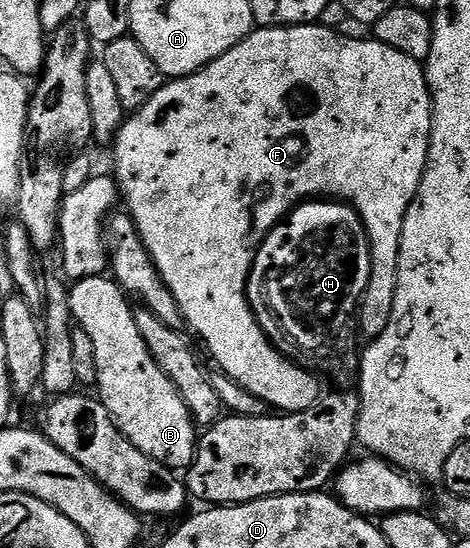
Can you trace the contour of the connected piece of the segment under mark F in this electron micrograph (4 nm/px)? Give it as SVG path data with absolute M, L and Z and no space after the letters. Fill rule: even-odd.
M308 24L306 26L269 26L256 28L247 37L242 38L237 45L229 48L217 60L208 66L202 66L188 78L173 78L164 81L161 89L146 102L138 112L132 113L124 121L119 134L115 137L115 171L122 197L125 199L126 209L135 226L143 237L145 248L155 261L163 283L173 292L175 302L183 313L184 323L192 326L203 337L205 345L211 349L213 357L219 361L218 369L233 381L238 382L253 396L266 402L268 407L288 414L299 414L303 410L320 401L320 379L311 371L303 369L295 362L277 350L259 327L255 313L251 311L251 304L247 300L247 282L251 279L251 265L255 263L255 256L259 247L267 238L267 234L278 226L296 206L308 200L338 200L354 206L367 229L367 238L371 241L371 275L367 291L363 293L363 301L358 312L359 325L362 333L368 334L368 339L374 340L385 332L389 324L389 316L393 316L393 300L397 292L397 264L399 263L399 245L405 212L418 199L419 185L423 173L427 170L427 153L431 147L431 88L427 84L427 72L424 63L417 58L405 56L397 48L389 48L383 42L367 38L346 38L335 30L330 30L324 24Z

